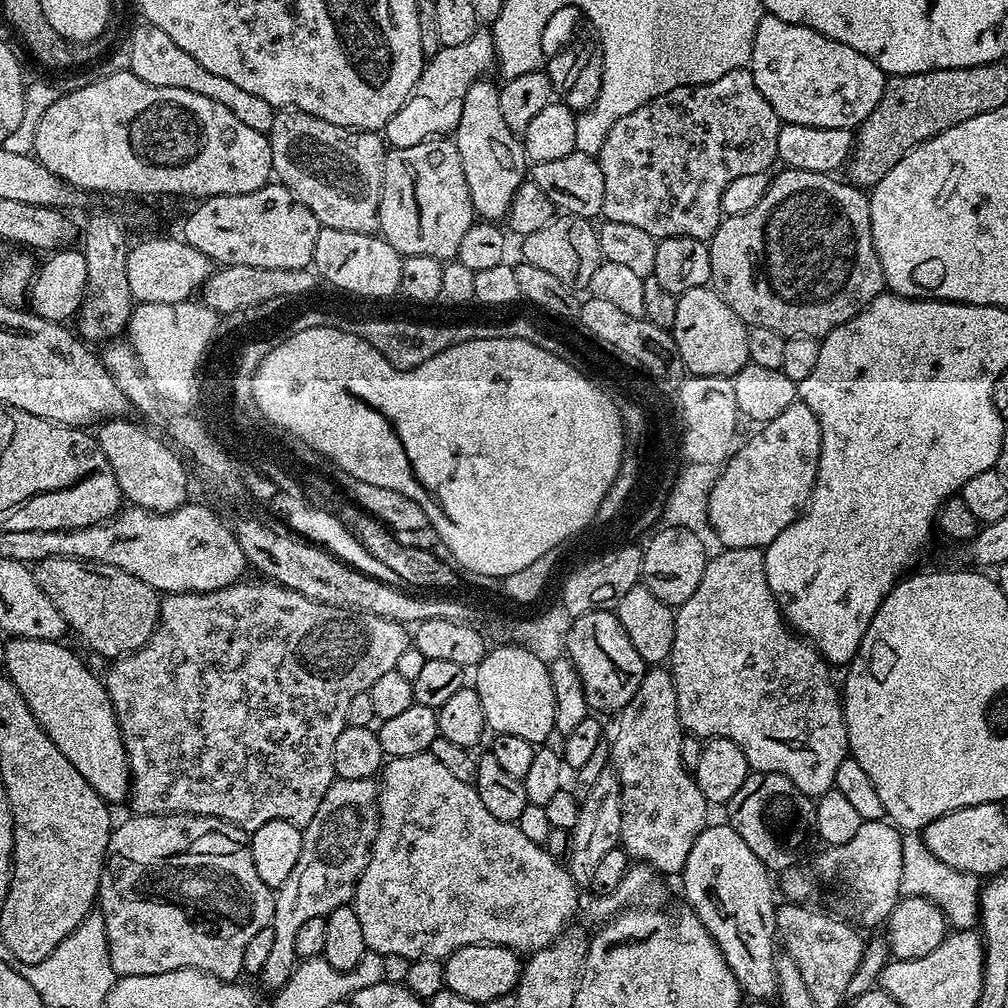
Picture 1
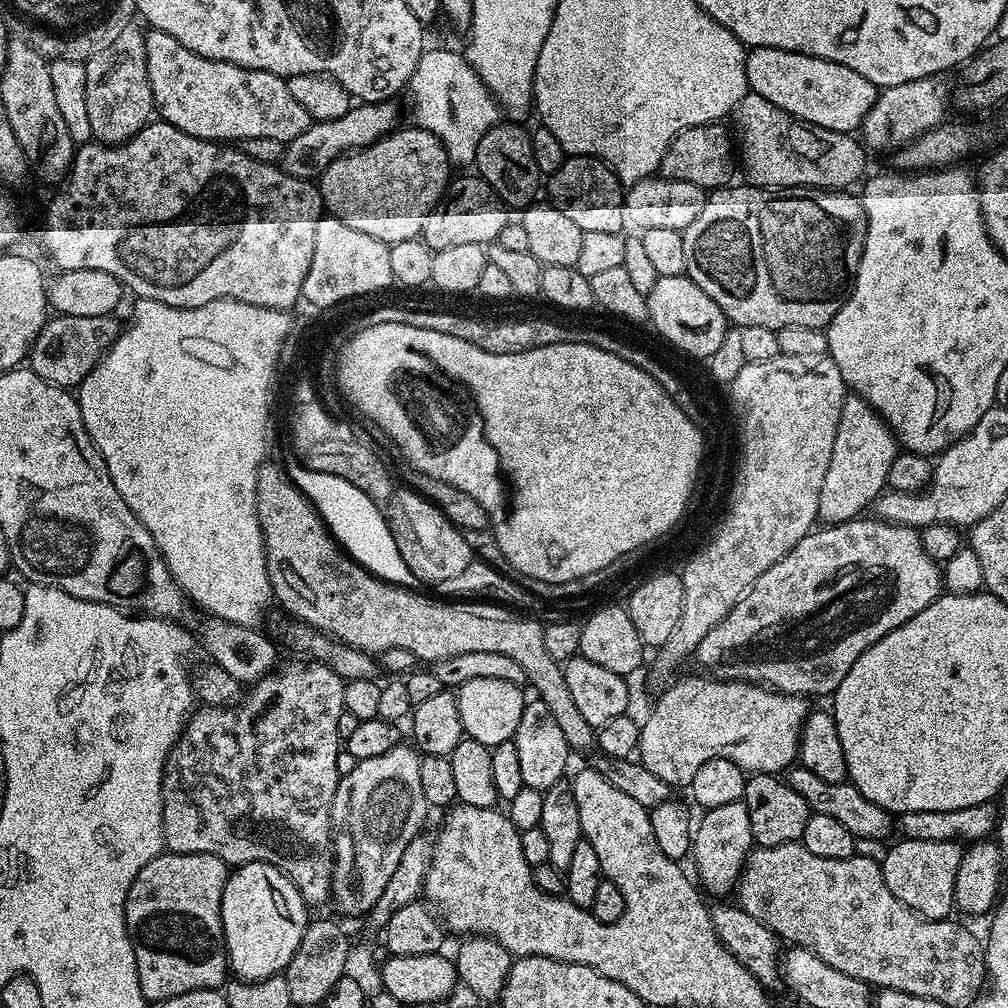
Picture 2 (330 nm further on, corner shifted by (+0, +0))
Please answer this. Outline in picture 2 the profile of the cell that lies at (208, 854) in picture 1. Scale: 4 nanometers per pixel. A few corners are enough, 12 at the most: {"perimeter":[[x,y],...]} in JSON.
{"perimeter":[[161,852],[124,917],[145,1000],[229,979],[214,854]]}

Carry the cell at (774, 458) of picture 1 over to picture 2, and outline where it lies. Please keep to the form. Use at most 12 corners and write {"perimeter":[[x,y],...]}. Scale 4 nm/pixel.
{"perimeter":[[845,395],[818,517],[855,520],[885,491],[896,433]]}

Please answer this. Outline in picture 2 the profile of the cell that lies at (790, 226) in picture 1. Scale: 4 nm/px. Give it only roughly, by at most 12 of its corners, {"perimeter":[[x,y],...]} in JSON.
{"perimeter":[[848,190],[707,193],[686,274],[737,329],[827,329],[868,233]]}

